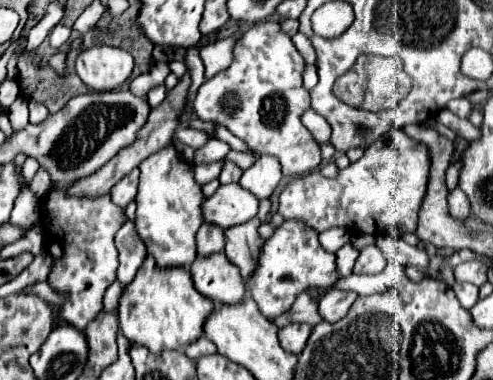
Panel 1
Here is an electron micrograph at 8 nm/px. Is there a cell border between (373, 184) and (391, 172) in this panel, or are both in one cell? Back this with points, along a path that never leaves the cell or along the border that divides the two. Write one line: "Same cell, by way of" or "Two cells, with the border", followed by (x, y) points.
Same cell, by way of (375, 188)

